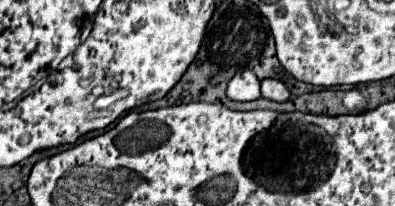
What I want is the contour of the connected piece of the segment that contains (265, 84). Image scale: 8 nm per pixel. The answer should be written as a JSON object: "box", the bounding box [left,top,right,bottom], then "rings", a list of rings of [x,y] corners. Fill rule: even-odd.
{"box":[261,78,291,102],"rings":[[[271,78],[261,82],[261,94],[263,94],[263,98],[275,100],[275,102],[287,102],[291,98],[285,84],[281,80],[271,80]]]}

